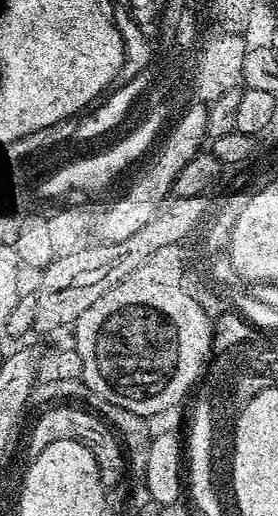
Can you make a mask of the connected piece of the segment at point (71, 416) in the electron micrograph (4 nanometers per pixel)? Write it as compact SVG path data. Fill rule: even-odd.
M59 404L41 411L37 417L34 427L30 430L28 454L31 459L40 456L40 452L44 452L44 448L48 448L48 444L56 444L56 440L76 440L76 444L84 444L84 448L88 448L88 452L92 452L98 470L102 474L102 484L107 491L117 491L123 485L121 484L122 466L124 470L123 447L113 429L97 414L74 404Z

